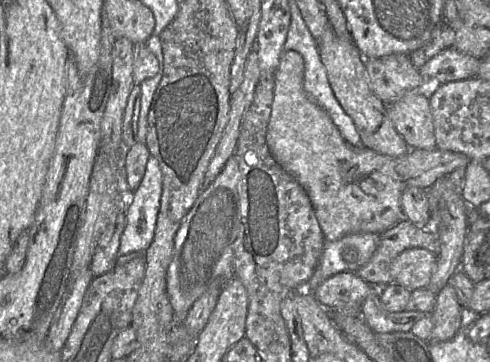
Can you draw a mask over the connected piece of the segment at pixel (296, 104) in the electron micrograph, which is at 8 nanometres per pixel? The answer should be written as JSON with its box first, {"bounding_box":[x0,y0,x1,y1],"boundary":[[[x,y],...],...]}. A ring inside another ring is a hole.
{"bounding_box":[266,50,470,241],"boundary":[[[287,50],[281,56],[274,72],[275,86],[266,140],[269,150],[278,164],[306,191],[326,241],[338,241],[354,233],[382,234],[404,217],[401,196],[410,187],[429,189],[439,178],[448,176],[458,167],[466,167],[470,158],[459,152],[434,148],[411,148],[398,157],[378,153],[364,146],[353,146],[341,135],[328,113],[305,92],[304,59],[295,50]]]}

